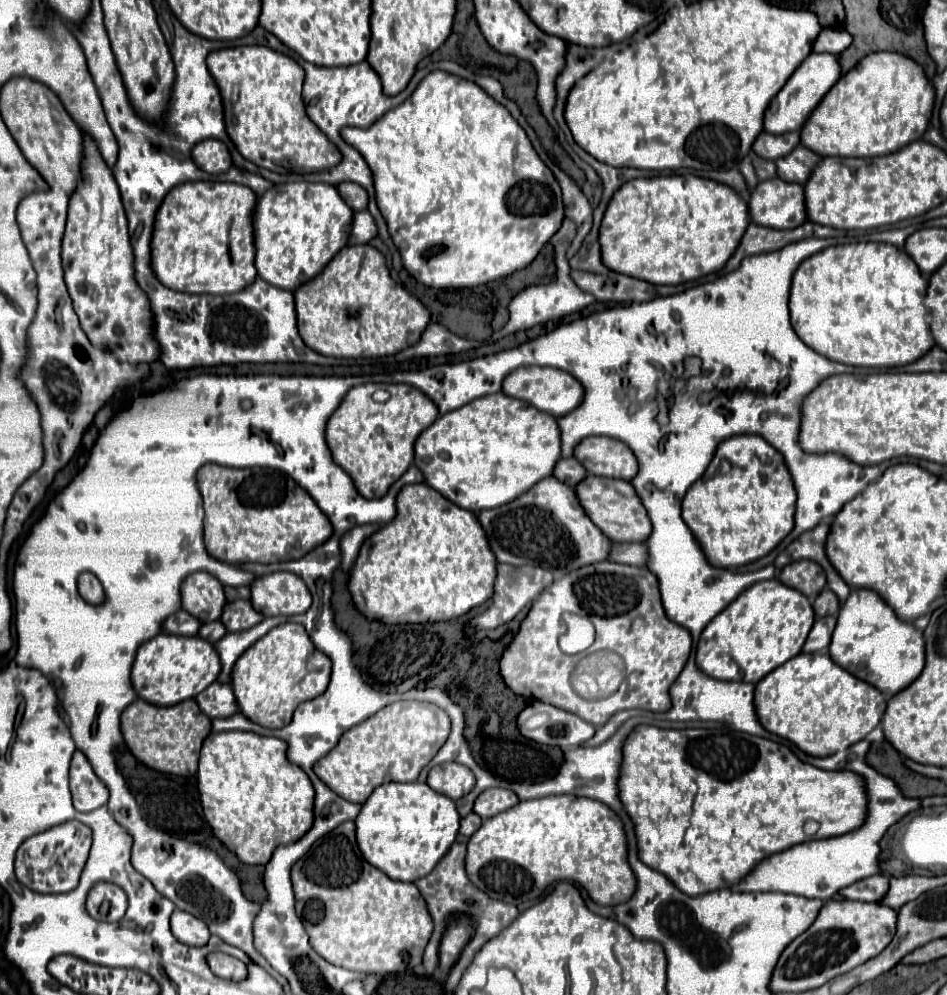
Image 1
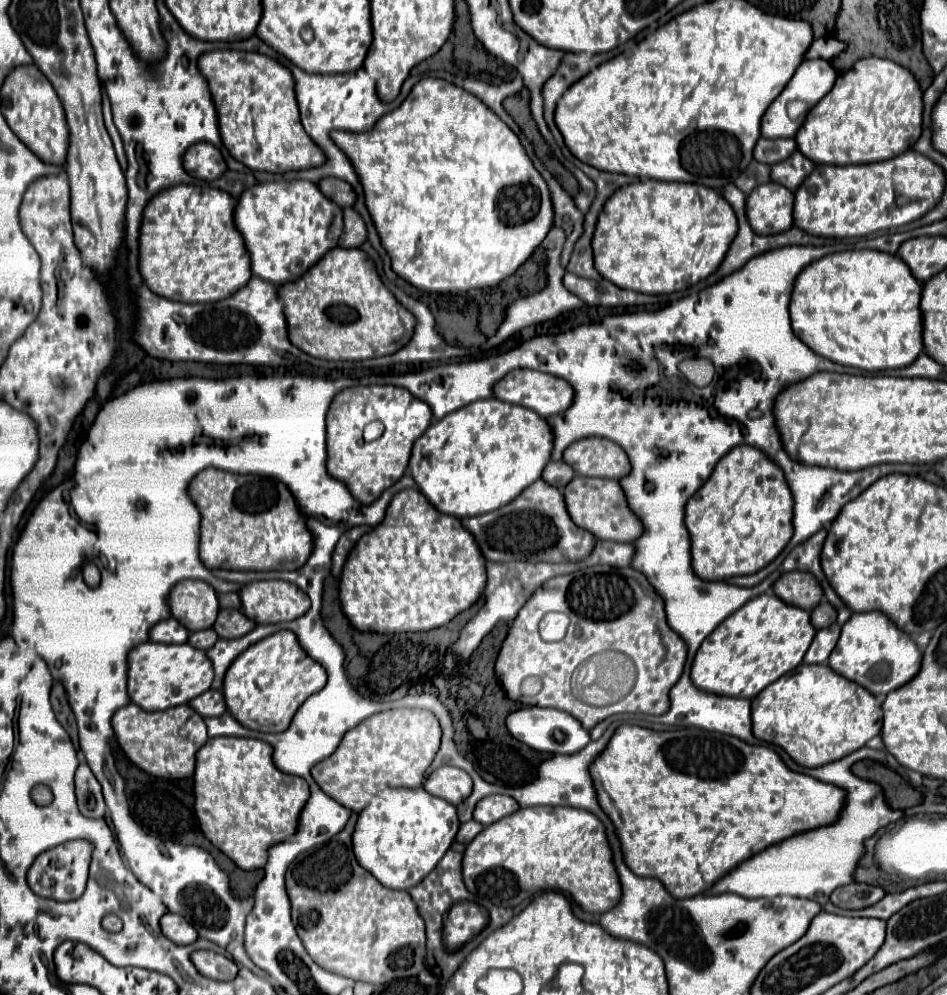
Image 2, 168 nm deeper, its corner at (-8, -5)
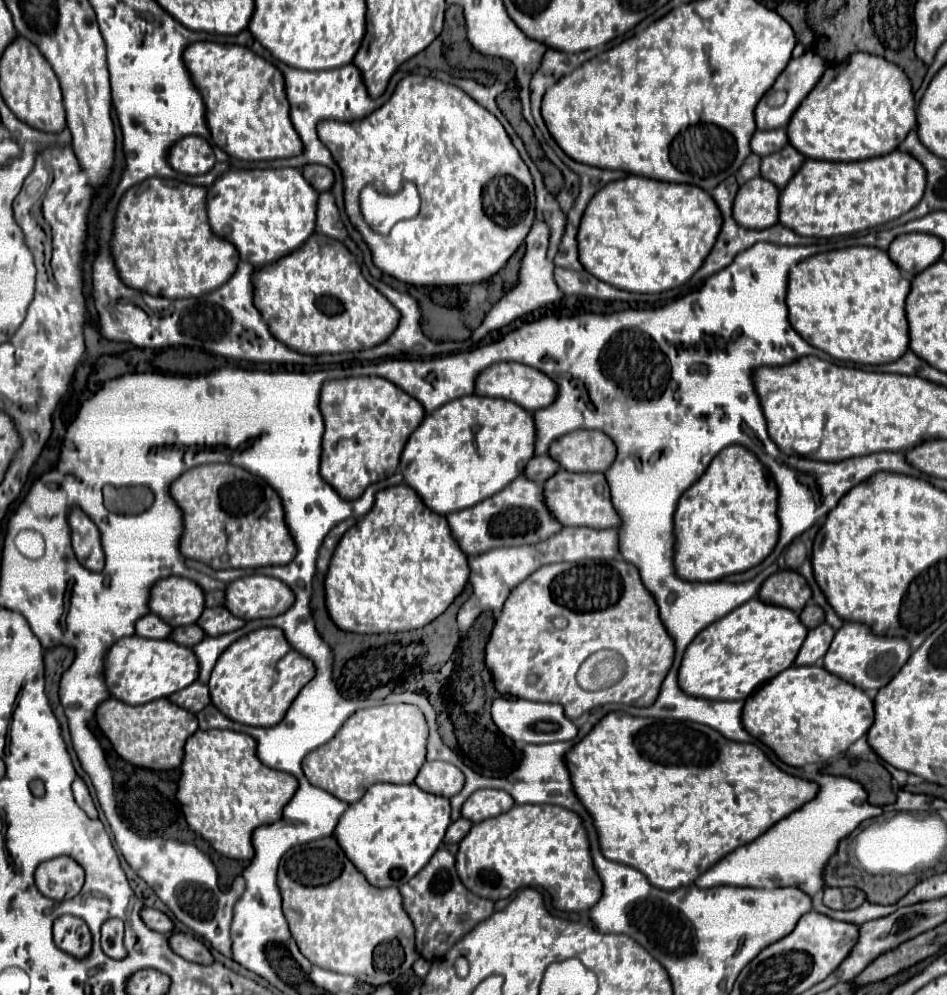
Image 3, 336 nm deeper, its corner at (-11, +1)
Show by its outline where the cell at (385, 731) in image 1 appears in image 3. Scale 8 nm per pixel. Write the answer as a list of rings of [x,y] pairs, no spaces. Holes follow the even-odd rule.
[[[380,705],[380,707],[368,707],[354,713],[346,725],[342,725],[340,733],[328,741],[328,745],[318,747],[316,751],[308,753],[302,769],[308,777],[308,781],[340,801],[356,803],[362,799],[366,789],[374,783],[412,783],[420,771],[420,765],[426,761],[426,745],[428,745],[428,723],[424,713],[416,705]]]

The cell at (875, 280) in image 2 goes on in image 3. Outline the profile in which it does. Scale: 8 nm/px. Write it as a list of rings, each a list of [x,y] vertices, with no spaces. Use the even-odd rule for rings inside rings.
[[[846,247],[846,249],[836,249],[836,251],[826,251],[812,255],[798,265],[790,269],[790,281],[788,281],[788,295],[786,295],[786,305],[788,305],[788,319],[792,327],[816,349],[826,351],[828,355],[840,359],[840,361],[852,361],[852,363],[864,363],[864,365],[884,365],[900,359],[908,349],[906,349],[906,313],[902,313],[902,305],[906,305],[906,293],[910,293],[910,281],[902,277],[898,265],[890,261],[888,253],[878,249],[878,247]]]

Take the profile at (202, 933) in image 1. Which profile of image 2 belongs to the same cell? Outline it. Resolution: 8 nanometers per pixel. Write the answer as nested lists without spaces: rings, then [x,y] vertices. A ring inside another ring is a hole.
[[[175,913],[163,915],[159,919],[159,927],[167,939],[171,939],[173,943],[179,943],[179,945],[187,945],[197,939],[197,931],[183,917],[179,917]]]

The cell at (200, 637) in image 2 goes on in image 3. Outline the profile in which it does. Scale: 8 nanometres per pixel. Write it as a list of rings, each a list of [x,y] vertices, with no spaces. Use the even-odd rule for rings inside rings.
[[[190,625],[190,627],[176,627],[170,637],[180,645],[194,647],[206,637],[206,633],[202,633],[202,629],[198,629],[198,625]]]

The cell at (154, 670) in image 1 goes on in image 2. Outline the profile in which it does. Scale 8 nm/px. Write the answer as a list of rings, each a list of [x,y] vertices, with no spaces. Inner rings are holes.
[[[141,643],[127,655],[127,693],[131,703],[145,711],[163,711],[175,705],[189,703],[193,697],[205,693],[211,687],[213,667],[205,651],[199,651],[187,643],[163,645],[163,643]]]

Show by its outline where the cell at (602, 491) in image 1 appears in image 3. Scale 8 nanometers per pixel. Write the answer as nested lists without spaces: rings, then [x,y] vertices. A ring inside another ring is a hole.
[[[560,469],[554,477],[544,483],[546,505],[552,515],[566,527],[592,527],[592,529],[612,529],[620,527],[620,515],[616,513],[610,487],[604,473],[570,473]]]

